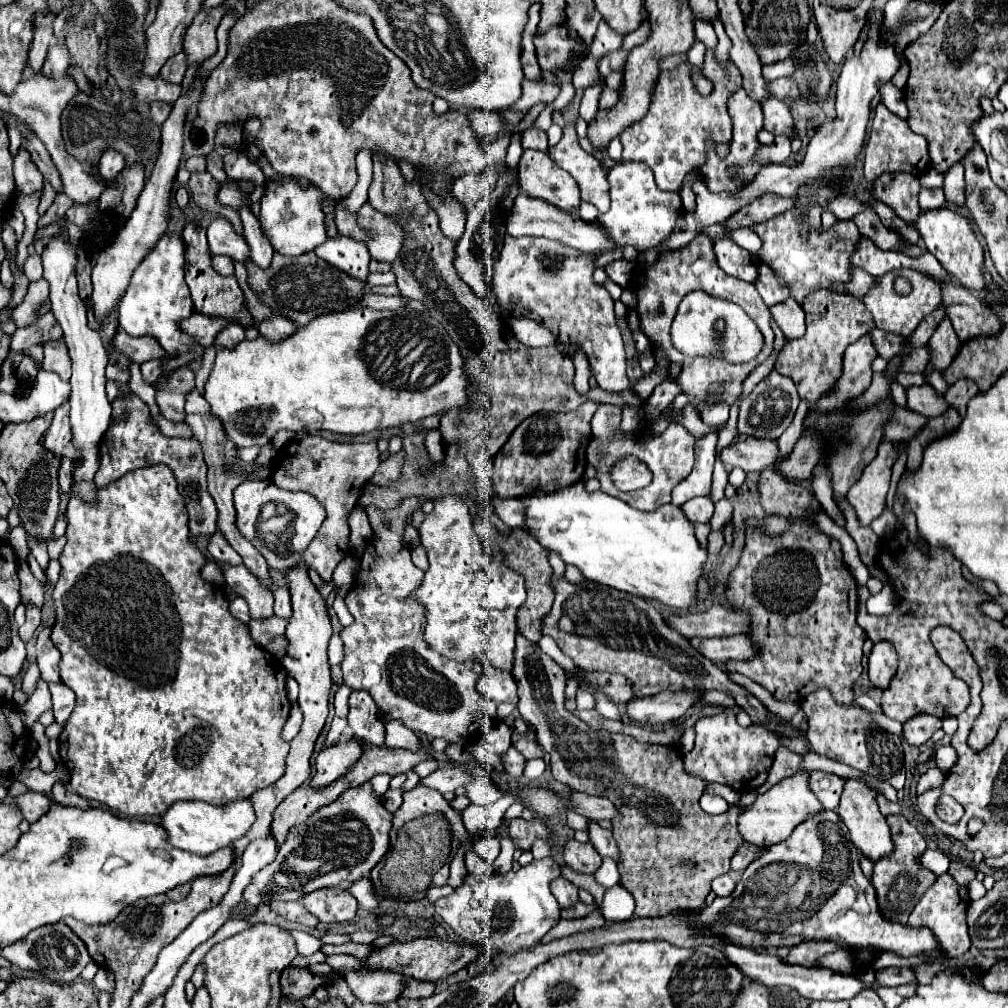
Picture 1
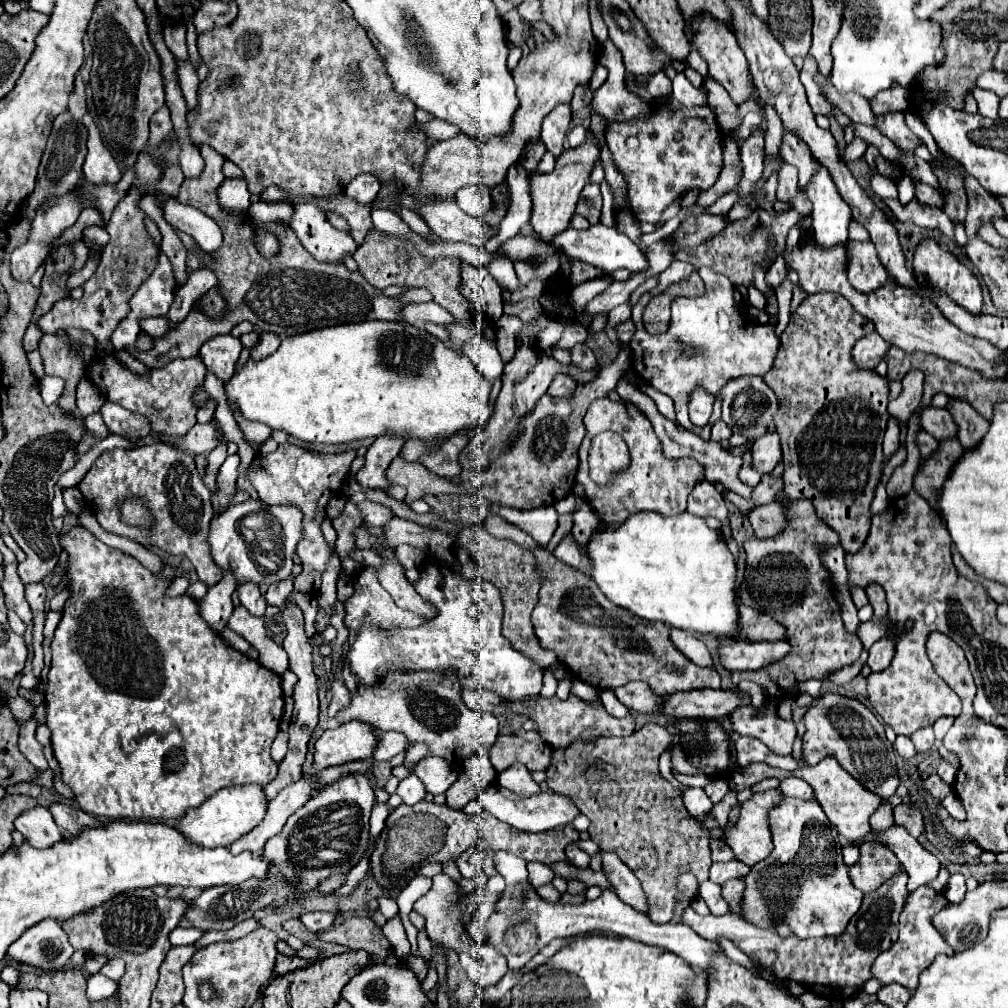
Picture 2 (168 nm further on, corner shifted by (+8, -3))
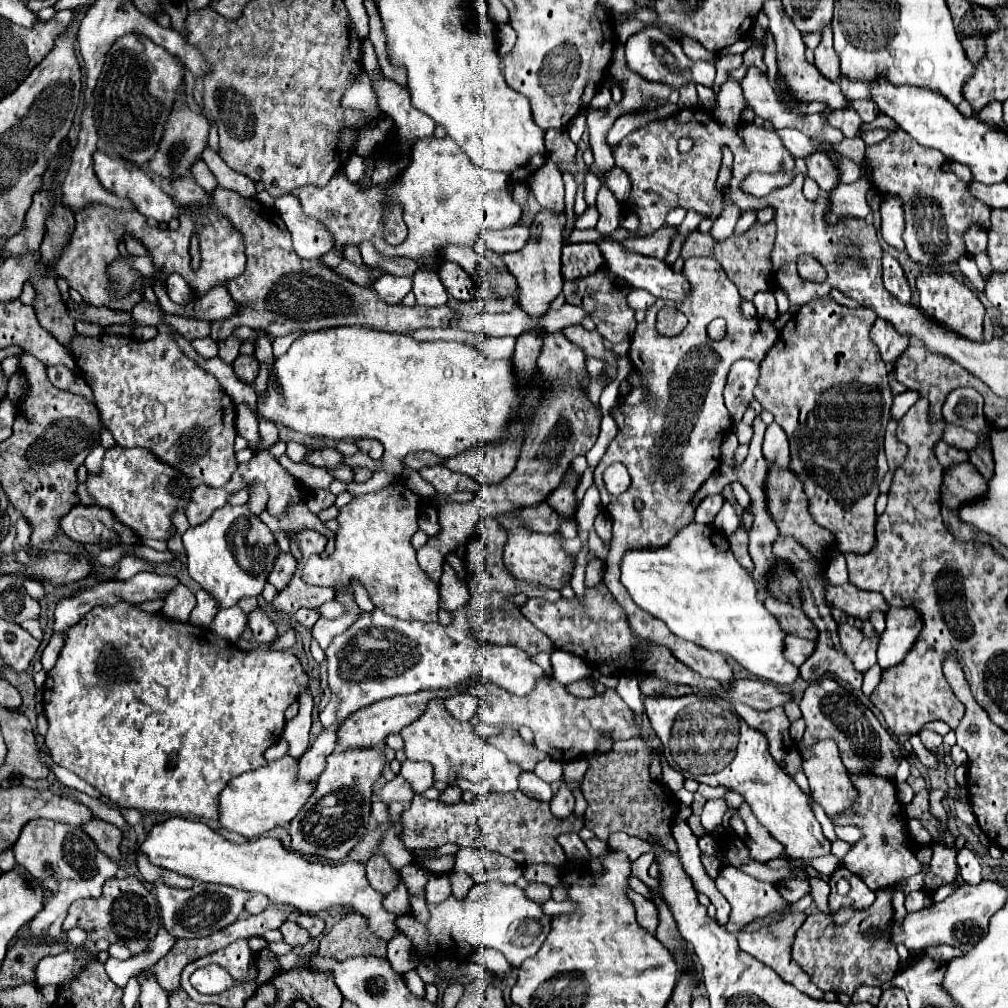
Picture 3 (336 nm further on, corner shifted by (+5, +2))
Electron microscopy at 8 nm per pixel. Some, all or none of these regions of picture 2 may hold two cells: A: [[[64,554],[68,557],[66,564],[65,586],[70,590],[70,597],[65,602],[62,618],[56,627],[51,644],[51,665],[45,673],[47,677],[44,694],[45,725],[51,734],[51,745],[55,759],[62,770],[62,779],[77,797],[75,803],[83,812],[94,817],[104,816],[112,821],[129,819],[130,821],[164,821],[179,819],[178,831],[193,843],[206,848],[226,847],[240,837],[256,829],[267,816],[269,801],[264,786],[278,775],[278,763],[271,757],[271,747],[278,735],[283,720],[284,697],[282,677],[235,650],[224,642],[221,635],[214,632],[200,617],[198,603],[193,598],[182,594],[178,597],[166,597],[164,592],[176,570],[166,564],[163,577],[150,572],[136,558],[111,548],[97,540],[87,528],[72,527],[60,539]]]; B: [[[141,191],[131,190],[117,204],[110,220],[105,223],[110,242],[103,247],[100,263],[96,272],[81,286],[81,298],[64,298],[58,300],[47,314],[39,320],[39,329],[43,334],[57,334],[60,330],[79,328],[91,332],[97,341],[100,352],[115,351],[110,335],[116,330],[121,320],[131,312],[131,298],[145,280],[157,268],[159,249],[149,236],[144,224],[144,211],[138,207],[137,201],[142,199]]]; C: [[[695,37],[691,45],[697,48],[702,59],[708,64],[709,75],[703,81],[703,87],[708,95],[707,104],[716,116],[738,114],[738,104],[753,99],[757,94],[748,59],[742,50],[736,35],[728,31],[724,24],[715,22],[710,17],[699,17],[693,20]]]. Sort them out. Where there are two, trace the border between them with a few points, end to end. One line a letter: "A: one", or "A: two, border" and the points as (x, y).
A: two, border (263, 786), (251, 782), (222, 787), (214, 791), (199, 806), (189, 809), (178, 818)
B: one
C: two, border (708, 75), (727, 92), (737, 105)

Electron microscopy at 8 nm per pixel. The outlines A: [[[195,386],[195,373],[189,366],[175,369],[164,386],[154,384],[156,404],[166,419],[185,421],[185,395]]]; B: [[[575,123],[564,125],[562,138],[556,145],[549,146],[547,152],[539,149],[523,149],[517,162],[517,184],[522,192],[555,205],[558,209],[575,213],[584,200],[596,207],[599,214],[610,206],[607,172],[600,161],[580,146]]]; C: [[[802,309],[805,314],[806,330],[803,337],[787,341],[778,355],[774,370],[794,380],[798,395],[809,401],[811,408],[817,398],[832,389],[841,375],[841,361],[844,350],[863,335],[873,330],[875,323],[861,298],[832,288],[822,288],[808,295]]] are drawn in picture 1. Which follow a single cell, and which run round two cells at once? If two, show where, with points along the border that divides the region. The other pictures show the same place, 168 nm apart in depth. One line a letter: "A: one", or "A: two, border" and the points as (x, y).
A: one
B: two, border (547, 152), (576, 183), (581, 199)
C: one

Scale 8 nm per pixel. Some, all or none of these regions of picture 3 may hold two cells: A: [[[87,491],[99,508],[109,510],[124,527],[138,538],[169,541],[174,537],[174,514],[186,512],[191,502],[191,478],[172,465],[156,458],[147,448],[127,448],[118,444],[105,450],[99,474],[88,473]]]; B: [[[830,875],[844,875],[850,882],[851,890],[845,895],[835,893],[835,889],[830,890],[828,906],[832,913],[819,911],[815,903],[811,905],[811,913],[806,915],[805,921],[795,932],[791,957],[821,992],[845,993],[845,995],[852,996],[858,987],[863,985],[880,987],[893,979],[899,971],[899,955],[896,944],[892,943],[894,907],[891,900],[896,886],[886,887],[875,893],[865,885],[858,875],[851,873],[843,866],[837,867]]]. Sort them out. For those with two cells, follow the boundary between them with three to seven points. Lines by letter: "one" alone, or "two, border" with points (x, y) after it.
A: one
B: two, border (876, 893), (874, 900), (863, 909), (842, 907), (832, 912)

